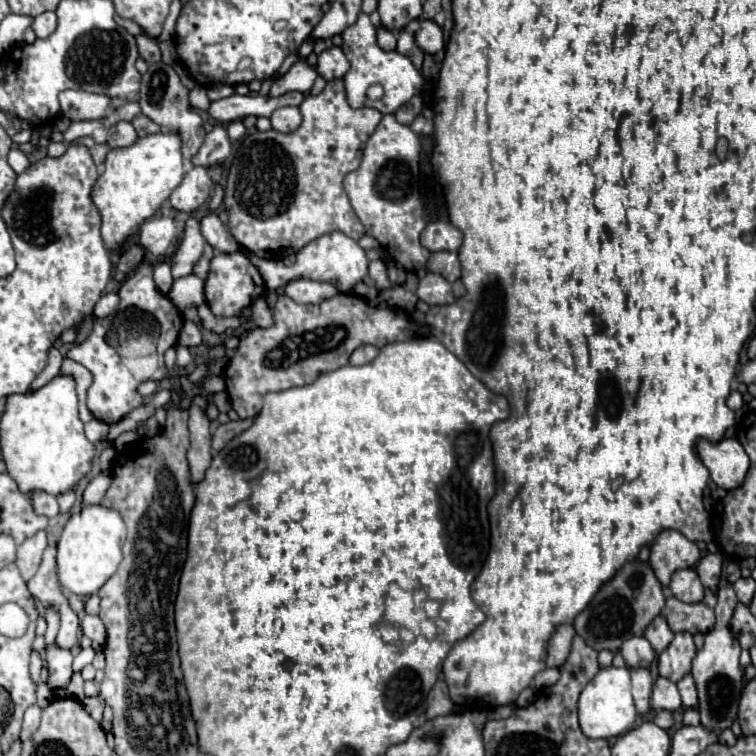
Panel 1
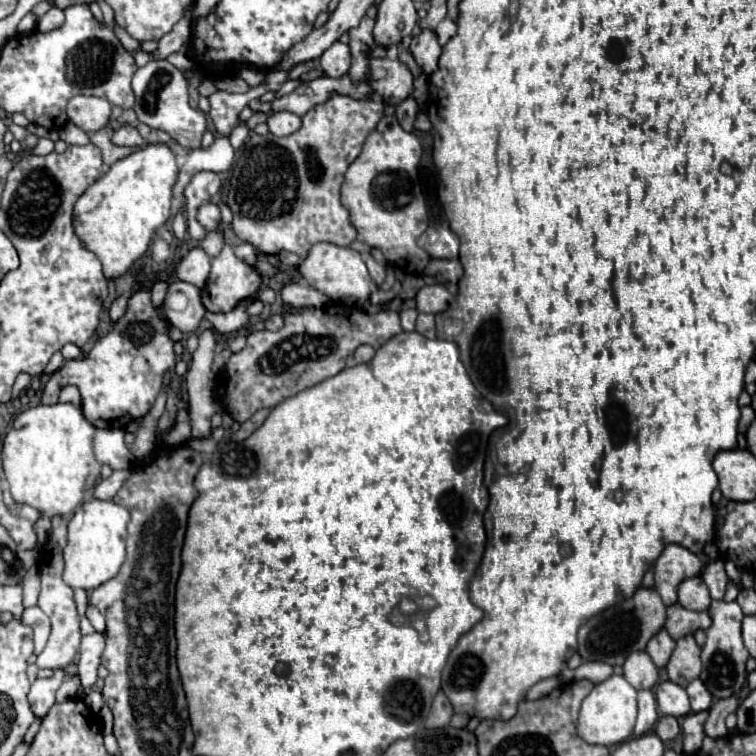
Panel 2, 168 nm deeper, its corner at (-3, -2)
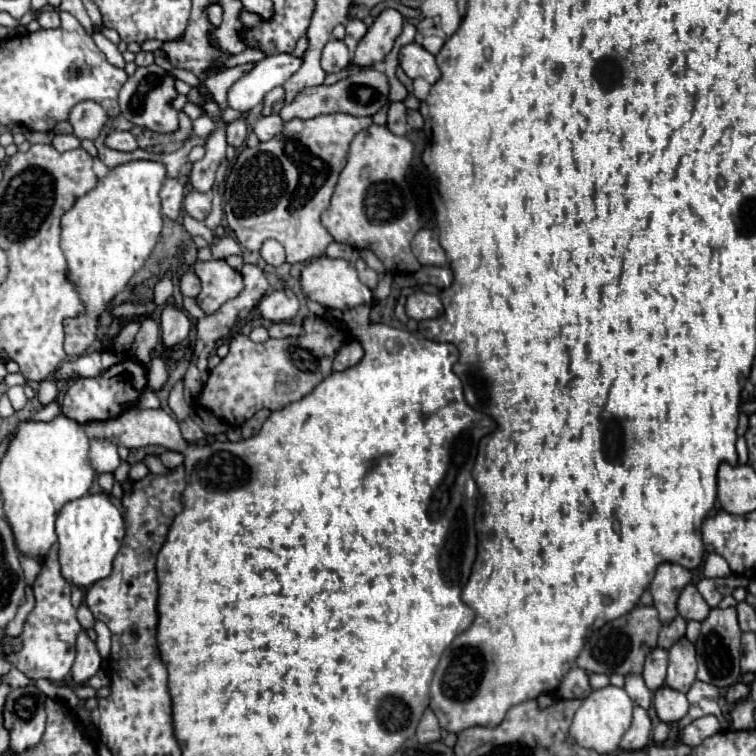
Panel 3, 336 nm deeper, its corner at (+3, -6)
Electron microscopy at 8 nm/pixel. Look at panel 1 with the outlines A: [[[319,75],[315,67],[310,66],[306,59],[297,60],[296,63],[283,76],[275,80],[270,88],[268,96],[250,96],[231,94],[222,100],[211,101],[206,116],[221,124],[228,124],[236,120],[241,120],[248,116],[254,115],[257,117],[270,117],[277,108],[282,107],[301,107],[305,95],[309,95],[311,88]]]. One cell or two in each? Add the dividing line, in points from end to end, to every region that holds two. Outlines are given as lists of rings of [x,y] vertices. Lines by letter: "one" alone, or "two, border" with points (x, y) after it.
A: two, border (268, 95), (277, 96), (291, 90), (300, 91), (304, 95)

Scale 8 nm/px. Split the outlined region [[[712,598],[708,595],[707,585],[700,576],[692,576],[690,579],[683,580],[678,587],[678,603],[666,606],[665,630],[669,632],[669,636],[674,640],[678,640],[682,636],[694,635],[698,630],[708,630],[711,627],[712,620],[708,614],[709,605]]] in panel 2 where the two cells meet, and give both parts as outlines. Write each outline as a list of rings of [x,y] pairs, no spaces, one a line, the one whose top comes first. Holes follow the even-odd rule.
[[[700,576],[683,580],[678,587],[678,604],[693,611],[708,611],[712,598],[708,595],[707,585]]]
[[[675,603],[666,606],[665,630],[674,640],[682,636],[694,635],[698,630],[708,630],[712,620],[708,611],[693,611]]]

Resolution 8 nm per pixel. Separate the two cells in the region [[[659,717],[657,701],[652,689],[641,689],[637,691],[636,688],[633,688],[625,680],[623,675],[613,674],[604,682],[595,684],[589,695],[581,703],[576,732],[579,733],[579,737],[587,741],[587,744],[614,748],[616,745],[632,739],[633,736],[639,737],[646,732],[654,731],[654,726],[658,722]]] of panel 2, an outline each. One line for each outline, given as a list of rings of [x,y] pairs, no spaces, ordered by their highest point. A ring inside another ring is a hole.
[[[613,674],[600,684],[595,684],[589,695],[581,703],[576,732],[587,744],[607,746],[616,745],[632,739],[638,715],[638,691],[623,675]]]
[[[652,689],[638,690],[637,696],[638,715],[634,727],[634,736],[639,737],[646,732],[654,731],[654,726],[658,722],[658,713],[655,693]]]

